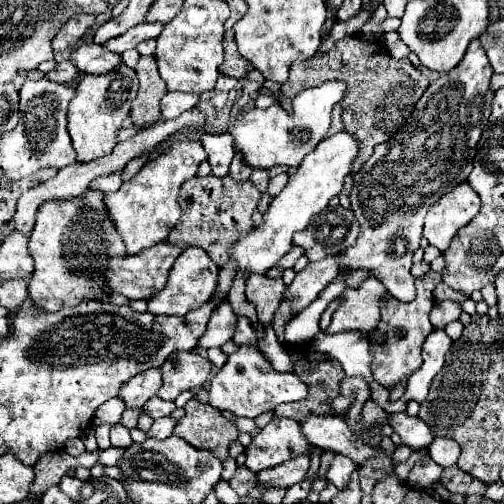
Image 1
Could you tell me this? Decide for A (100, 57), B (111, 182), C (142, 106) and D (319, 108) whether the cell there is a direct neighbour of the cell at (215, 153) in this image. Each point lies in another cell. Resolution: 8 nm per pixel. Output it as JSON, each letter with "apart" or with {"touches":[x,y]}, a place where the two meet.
{"A":"apart","B":"apart","C":"apart","D":{"touches":[232,138]}}

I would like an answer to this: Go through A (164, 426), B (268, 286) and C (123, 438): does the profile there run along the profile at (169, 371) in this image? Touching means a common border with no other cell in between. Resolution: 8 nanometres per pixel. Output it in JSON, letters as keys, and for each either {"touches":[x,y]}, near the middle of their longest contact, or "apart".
{"A":"apart","B":"apart","C":"apart"}

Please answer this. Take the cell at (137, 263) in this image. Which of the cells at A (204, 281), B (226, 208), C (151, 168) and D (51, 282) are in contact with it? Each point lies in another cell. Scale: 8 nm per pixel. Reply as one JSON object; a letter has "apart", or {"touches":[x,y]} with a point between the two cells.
{"A":{"touches":[167,278]},"B":{"touches":[174,244]},"C":{"touches":[146,247]},"D":{"touches":[106,268]}}

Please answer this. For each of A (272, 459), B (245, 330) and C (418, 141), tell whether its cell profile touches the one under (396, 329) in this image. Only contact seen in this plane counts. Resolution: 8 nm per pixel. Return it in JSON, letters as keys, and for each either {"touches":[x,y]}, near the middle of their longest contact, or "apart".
{"A":"apart","B":"apart","C":{"touches":[408,301]}}

